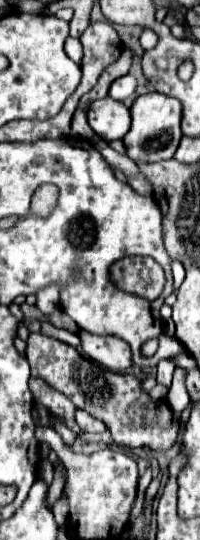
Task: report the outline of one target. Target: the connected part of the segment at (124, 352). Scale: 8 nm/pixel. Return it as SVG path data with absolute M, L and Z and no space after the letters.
M82 330L80 340L84 354L112 372L126 372L130 366L134 366L130 346L120 338L96 336Z

